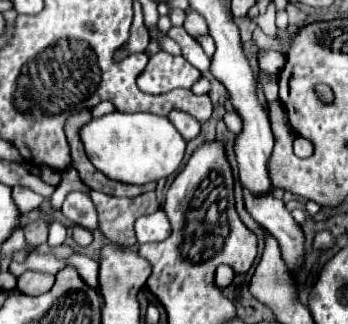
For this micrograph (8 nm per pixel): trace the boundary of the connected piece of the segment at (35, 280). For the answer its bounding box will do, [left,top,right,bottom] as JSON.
[18,271,54,295]

